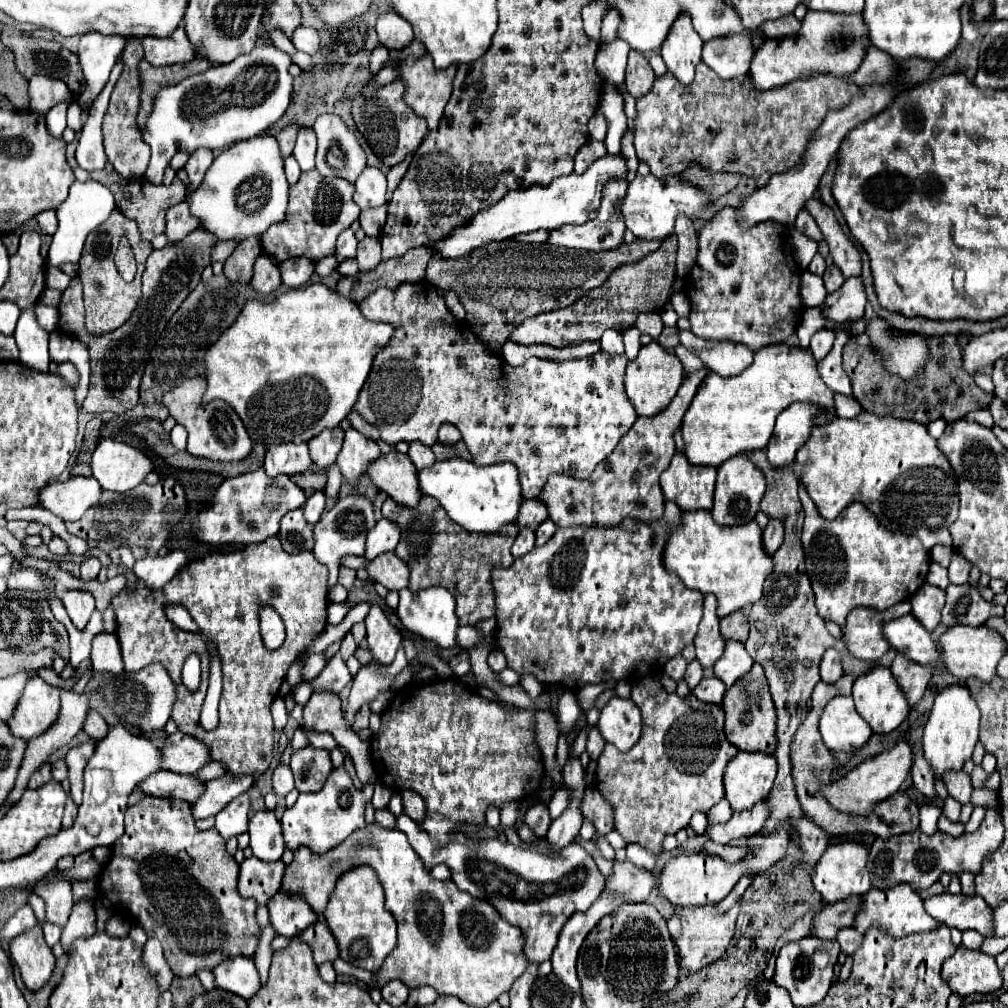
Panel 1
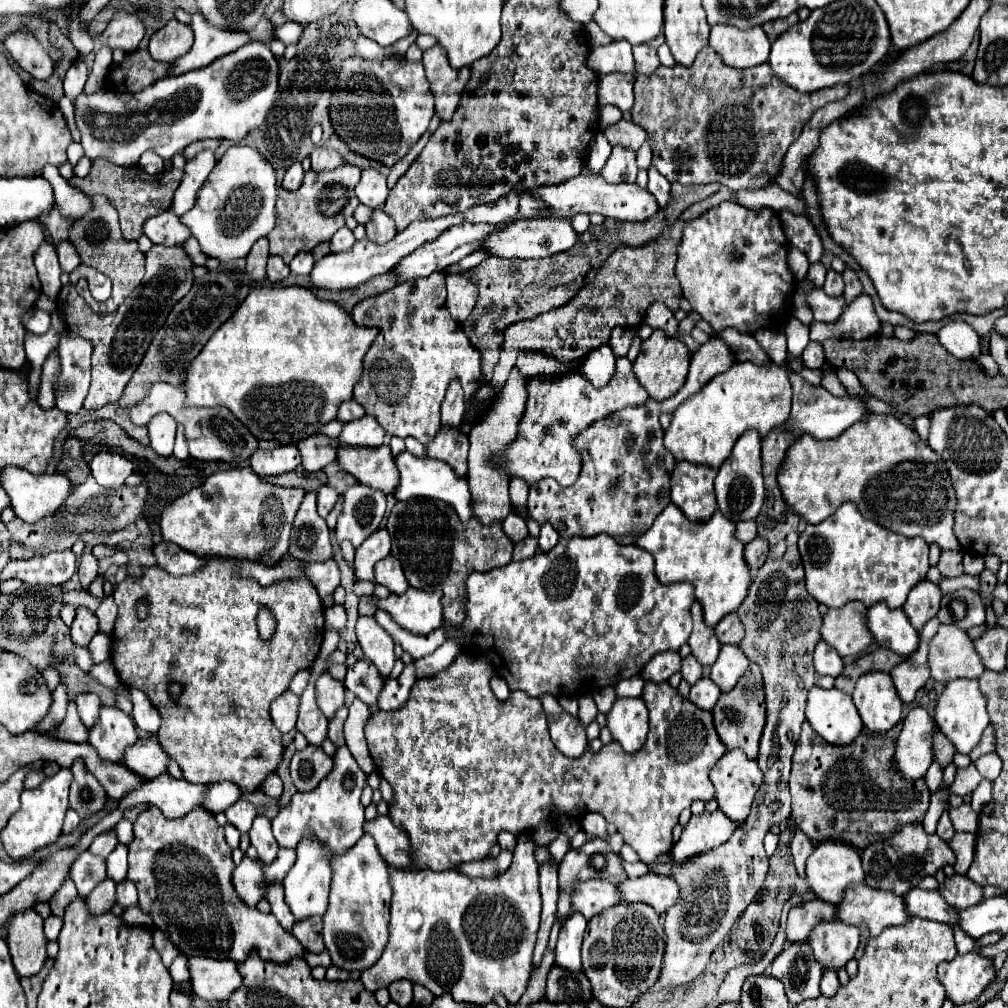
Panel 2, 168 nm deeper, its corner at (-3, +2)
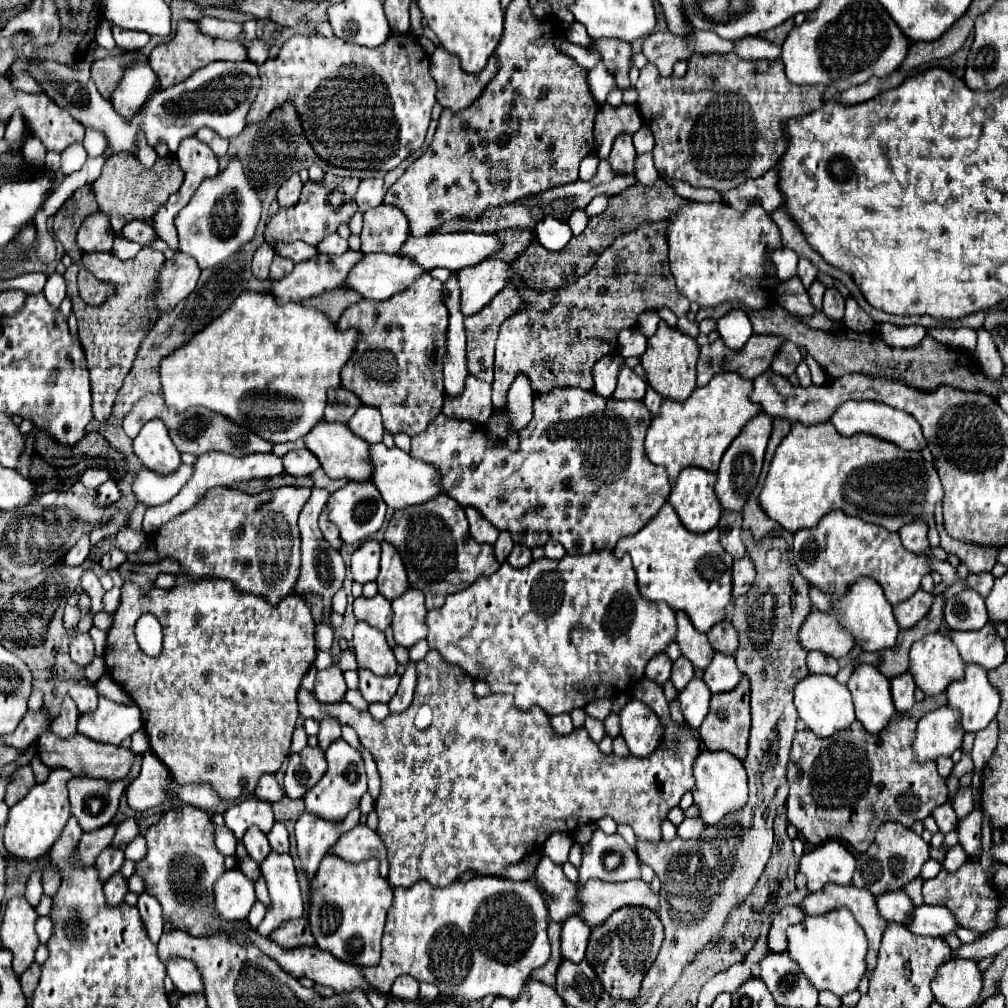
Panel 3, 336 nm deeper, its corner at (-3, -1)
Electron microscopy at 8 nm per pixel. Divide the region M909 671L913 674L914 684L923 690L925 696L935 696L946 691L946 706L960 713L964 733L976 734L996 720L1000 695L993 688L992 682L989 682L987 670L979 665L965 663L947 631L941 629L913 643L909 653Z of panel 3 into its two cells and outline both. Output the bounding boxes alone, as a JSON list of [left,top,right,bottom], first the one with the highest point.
[[909,629,967,696],[946,664,1000,733]]

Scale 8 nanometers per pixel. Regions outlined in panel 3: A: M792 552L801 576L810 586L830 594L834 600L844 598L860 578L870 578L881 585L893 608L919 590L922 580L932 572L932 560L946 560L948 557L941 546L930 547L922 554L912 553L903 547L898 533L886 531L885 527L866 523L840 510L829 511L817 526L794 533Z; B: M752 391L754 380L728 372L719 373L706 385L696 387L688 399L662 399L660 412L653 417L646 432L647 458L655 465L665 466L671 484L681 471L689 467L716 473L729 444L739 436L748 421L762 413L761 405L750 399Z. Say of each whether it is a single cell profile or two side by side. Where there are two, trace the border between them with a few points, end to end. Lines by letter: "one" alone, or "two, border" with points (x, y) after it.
A: one
B: one

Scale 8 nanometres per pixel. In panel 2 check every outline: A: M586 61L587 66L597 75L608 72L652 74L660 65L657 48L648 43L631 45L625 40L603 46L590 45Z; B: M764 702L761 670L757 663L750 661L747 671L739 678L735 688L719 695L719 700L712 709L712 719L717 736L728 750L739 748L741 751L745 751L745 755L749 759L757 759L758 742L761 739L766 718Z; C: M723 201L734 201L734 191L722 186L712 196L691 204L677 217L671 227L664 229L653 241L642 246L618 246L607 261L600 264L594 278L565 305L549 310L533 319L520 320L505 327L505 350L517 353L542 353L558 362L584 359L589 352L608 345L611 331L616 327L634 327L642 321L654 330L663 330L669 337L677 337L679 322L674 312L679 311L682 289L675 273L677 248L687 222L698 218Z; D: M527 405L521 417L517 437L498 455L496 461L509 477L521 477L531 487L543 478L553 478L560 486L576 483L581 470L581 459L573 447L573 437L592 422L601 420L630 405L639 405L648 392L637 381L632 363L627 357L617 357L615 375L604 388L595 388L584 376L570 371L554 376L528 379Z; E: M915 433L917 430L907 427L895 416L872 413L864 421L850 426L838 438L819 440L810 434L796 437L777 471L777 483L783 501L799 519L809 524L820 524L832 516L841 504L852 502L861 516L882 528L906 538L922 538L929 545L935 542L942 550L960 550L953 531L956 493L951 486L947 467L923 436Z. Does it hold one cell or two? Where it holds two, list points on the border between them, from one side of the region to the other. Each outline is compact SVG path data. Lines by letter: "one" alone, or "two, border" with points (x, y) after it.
A: two, border (632, 45), (631, 52), (636, 73)
B: one
C: two, border (673, 312), (663, 302), (657, 301), (647, 309), (644, 320)
D: one
E: one

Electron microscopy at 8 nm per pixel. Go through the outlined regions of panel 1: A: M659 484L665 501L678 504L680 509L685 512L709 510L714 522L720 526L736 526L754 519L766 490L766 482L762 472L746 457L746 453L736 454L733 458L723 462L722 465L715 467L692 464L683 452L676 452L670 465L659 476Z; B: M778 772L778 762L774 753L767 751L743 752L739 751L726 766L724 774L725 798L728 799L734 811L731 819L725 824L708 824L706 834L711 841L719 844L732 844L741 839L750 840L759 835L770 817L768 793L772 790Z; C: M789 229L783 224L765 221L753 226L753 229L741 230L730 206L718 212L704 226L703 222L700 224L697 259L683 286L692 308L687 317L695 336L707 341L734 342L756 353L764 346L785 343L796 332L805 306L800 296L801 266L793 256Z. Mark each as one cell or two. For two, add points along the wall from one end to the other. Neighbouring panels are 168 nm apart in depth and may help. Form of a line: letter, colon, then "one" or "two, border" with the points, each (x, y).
A: two, border (717, 467), (712, 505), (709, 511)
B: two, border (766, 797), (760, 799), (748, 809), (734, 811)
C: one

